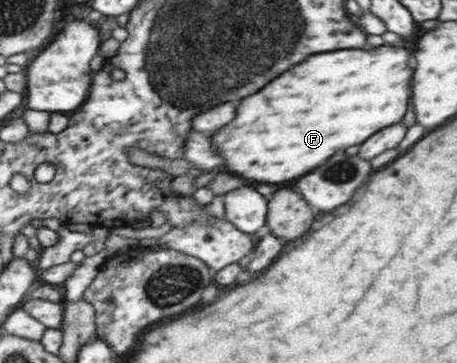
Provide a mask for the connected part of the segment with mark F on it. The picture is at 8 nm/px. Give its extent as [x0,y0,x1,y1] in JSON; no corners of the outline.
[212,46,410,182]

